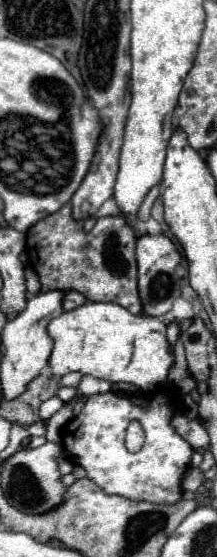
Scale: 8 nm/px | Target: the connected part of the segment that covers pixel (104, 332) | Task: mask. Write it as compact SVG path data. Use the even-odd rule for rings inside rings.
M88 301L52 319L46 329L48 329L48 335L54 339L54 349L48 361L54 377L64 377L70 371L78 371L82 375L92 375L112 383L130 383L140 387L142 391L154 391L162 383L166 383L168 369L172 367L172 361L174 361L172 353L168 353L166 323L158 317L132 315L128 309L120 307L118 303L90 303Z

